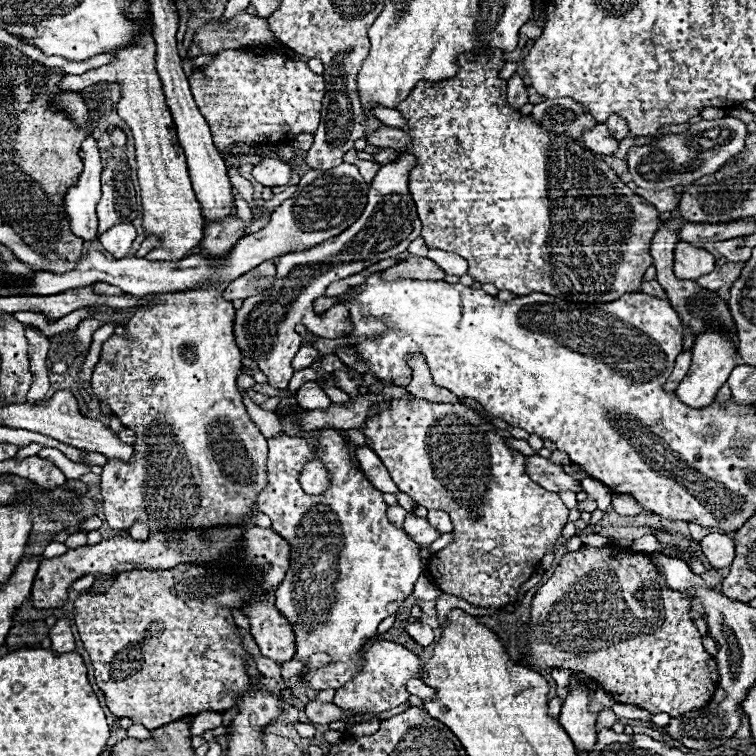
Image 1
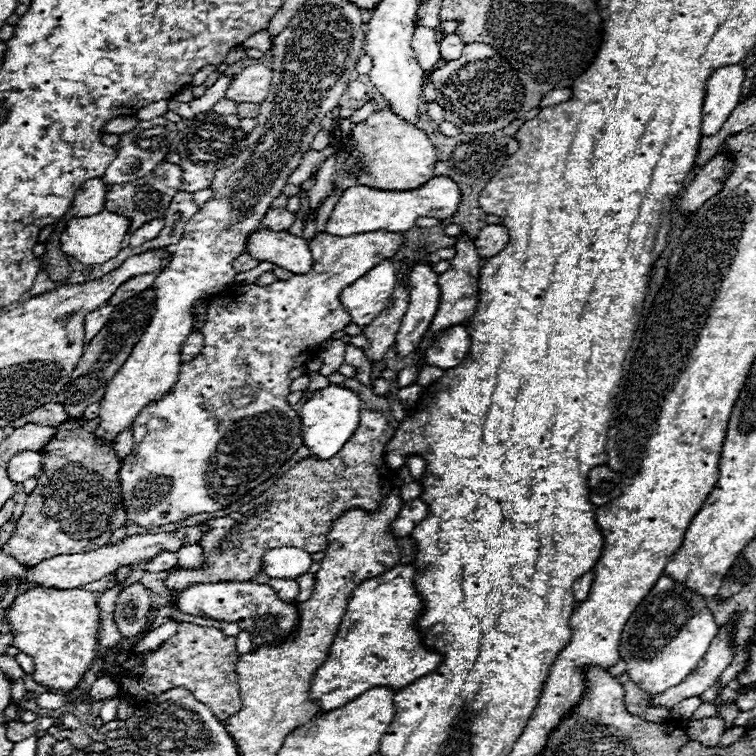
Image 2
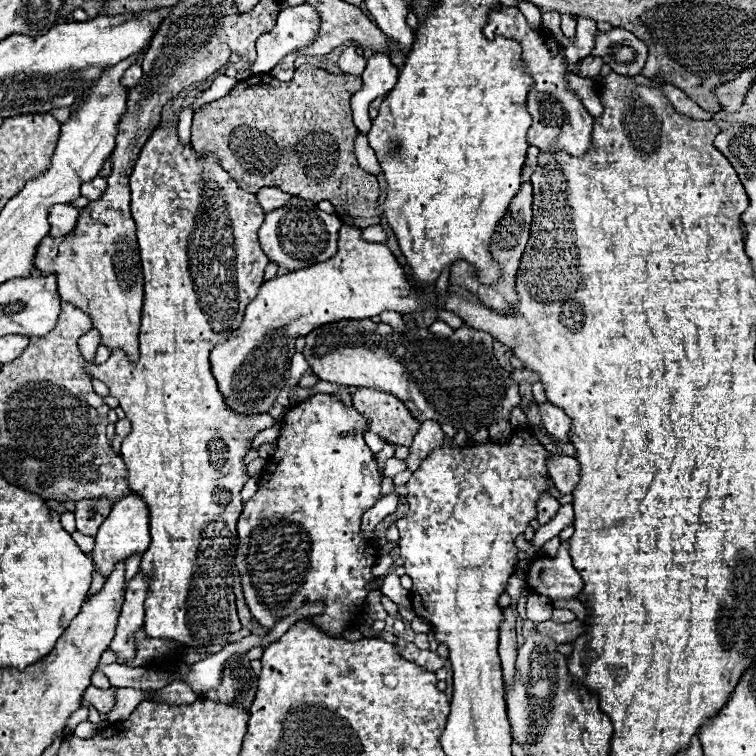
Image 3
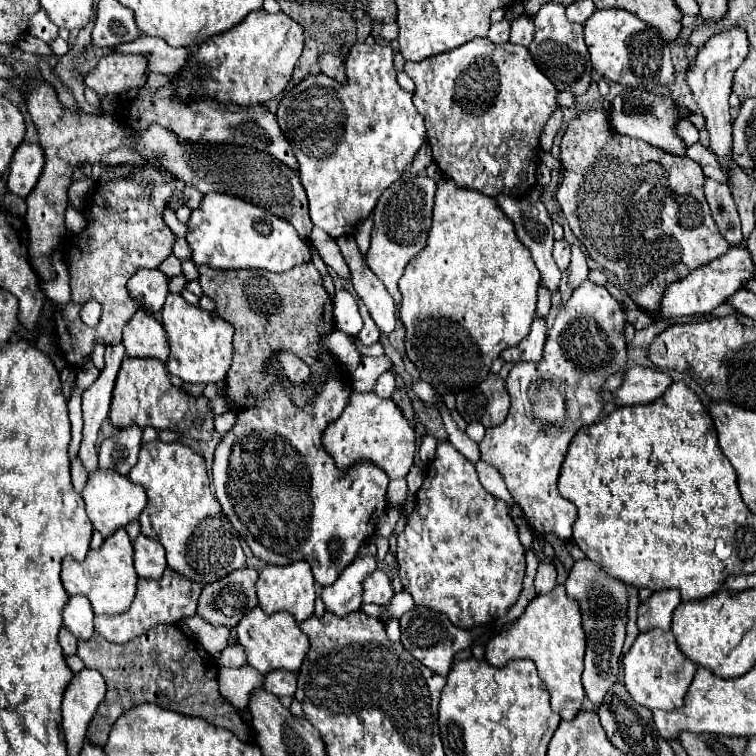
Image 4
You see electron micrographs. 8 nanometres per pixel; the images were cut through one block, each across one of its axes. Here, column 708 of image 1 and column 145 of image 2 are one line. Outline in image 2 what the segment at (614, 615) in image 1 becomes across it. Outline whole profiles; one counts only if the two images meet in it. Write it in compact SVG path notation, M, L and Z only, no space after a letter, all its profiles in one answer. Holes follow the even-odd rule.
M180 622L178 632L158 650L140 656L118 650L114 660L122 668L122 690L134 700L148 702L170 688L182 686L188 688L196 696L196 700L206 704L218 720L226 720L242 708L236 676L236 664L240 660L236 652L236 636L226 636L218 628L202 628L196 624Z

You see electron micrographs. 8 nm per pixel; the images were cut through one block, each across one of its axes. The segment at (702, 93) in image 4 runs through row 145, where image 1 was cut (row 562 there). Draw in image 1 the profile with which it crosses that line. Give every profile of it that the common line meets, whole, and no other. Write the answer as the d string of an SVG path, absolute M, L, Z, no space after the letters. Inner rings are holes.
M708 534L702 538L700 546L714 568L726 568L734 560L734 542L726 534Z

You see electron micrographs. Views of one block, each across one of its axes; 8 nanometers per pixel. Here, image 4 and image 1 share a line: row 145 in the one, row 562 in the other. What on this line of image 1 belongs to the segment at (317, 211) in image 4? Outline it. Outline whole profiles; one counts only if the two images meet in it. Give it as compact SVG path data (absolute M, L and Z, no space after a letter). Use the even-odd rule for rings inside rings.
M328 428L322 430L318 440L318 458L326 464L330 472L330 488L320 496L310 496L302 492L298 484L298 474L306 460L314 458L314 444L304 438L276 436L268 440L268 486L260 492L256 506L260 512L272 518L272 528L290 544L290 570L286 578L274 592L276 608L286 616L294 632L296 642L296 660L308 660L314 652L326 652L330 656L330 666L320 666L306 670L302 680L310 684L312 690L338 690L342 684L350 682L360 670L364 660L364 644L378 634L378 624L398 612L402 602L412 594L414 582L424 572L422 558L418 556L418 544L410 536L394 526L386 518L386 504L382 492L376 490L366 476L356 470L350 462L350 454L344 438Z

